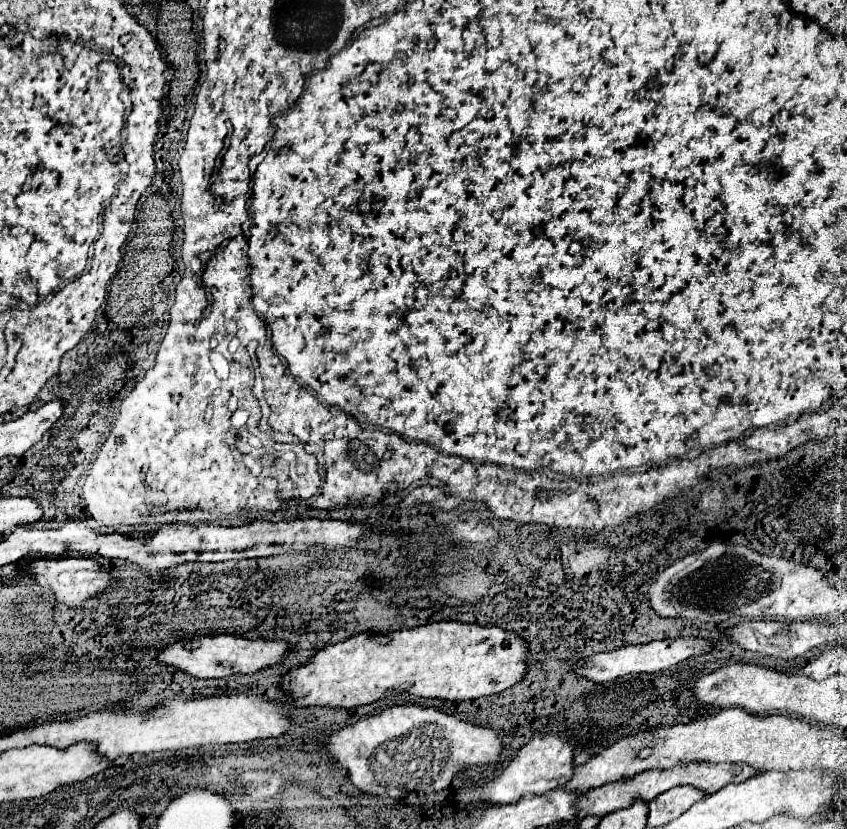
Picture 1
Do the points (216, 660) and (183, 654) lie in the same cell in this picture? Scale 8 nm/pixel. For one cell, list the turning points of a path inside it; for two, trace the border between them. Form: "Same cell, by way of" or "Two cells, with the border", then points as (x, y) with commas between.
Same cell, by way of (203, 660)

